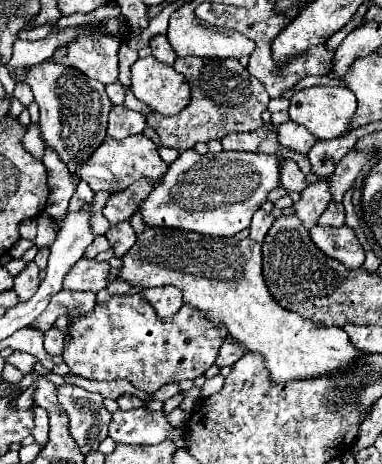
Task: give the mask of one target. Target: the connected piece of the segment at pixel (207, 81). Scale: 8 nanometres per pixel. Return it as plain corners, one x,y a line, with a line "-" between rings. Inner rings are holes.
186,57
174,63
174,69
182,73
191,89
190,105
180,115
166,116
153,111
146,117
147,124
158,133
164,147
178,151
192,149
198,141
208,143
210,139
222,139
228,133
256,131
262,123
262,111
270,97
264,85
248,73
236,59
200,59

